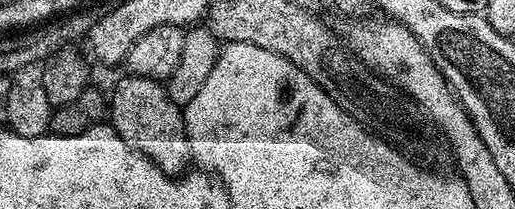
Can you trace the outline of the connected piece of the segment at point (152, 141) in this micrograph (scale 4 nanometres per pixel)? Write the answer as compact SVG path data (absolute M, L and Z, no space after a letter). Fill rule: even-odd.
M130 73L113 90L107 102L107 118L113 130L139 152L143 152L165 174L180 176L194 161L185 127L182 107L173 101L168 89L158 79Z

